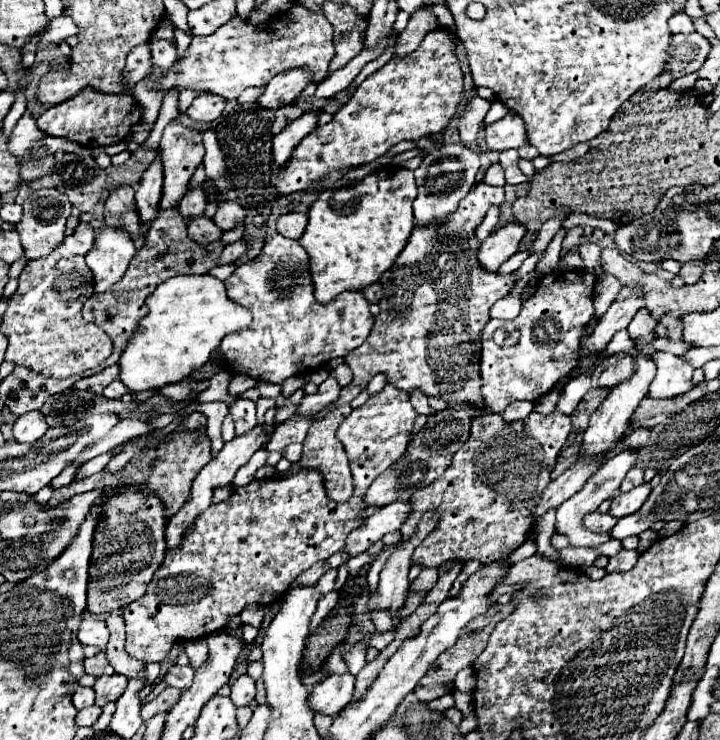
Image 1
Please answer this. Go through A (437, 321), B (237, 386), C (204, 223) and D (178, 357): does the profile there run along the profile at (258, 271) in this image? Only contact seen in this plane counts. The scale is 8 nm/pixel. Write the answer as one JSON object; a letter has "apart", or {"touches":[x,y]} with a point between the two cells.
{"A":{"touches":[364,340]},"B":{"touches":[247,375]},"C":"apart","D":{"touches":[237,306]}}

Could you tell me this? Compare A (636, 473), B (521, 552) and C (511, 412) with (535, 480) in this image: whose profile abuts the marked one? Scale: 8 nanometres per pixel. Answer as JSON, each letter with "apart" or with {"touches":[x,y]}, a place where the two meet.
{"A":"apart","B":{"touches":[518,546]},"C":{"touches":[515,420]}}

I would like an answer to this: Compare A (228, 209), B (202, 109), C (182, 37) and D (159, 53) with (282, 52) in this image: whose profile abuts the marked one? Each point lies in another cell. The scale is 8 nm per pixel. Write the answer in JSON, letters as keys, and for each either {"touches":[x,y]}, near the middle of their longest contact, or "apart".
{"A":"apart","B":{"touches":[216,95]},"C":{"touches":[187,47]},"D":{"touches":[171,65]}}

